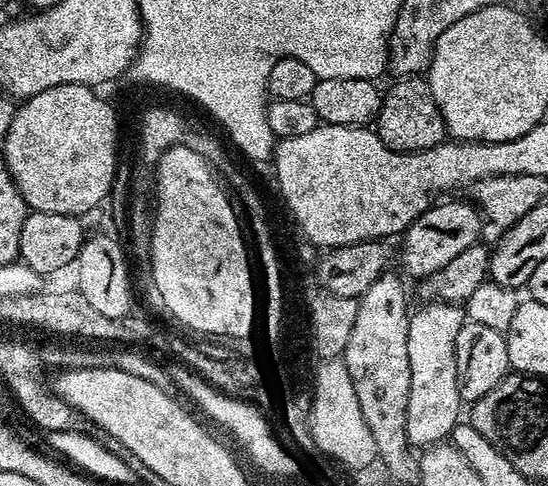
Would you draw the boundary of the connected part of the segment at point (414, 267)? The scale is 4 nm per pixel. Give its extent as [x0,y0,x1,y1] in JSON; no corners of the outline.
[400,198,484,278]

